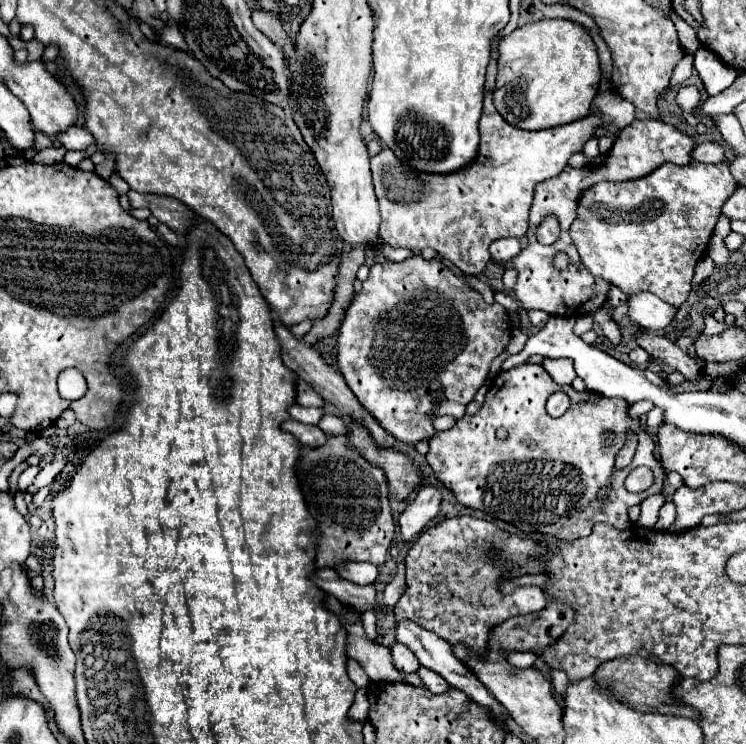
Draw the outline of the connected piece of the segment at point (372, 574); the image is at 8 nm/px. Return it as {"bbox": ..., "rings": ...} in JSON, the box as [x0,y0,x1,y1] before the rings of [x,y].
{"bbox":[338,562,378,584],"rings":[[[352,562],[346,564],[342,568],[338,568],[338,574],[350,582],[358,582],[358,584],[370,584],[378,578],[378,568],[368,564],[368,562]]]}

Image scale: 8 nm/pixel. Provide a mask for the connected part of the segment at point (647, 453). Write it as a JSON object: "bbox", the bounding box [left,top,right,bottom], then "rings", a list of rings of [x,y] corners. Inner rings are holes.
{"bbox":[426,364,664,540],"rings":[[[522,364],[494,378],[478,414],[464,416],[454,428],[436,432],[430,438],[426,460],[436,478],[462,506],[482,510],[522,532],[542,532],[550,538],[574,540],[590,536],[596,522],[624,530],[630,528],[628,508],[662,492],[664,486],[664,468],[654,458],[652,438],[626,412],[628,404],[624,400],[558,386],[542,366]],[[558,390],[568,394],[570,408],[564,416],[552,418],[546,412],[546,400]],[[498,428],[506,430],[506,438],[496,436]],[[604,430],[618,434],[616,446],[602,448],[600,438]],[[628,432],[638,436],[638,448],[632,464],[616,472],[614,458],[624,446]],[[638,466],[648,466],[654,472],[654,484],[634,494],[626,490],[624,480]],[[610,480],[618,480],[618,492],[610,492],[610,500],[600,508],[596,494]]]}

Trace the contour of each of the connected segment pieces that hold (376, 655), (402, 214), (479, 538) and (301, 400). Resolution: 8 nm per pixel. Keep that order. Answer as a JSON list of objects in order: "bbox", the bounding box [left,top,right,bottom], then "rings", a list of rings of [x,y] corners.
[{"bbox":[346,622,424,686],"rings":[[[362,622],[346,624],[348,630],[348,656],[354,658],[364,672],[370,676],[374,682],[406,682],[412,686],[424,686],[420,676],[416,672],[406,674],[400,672],[394,662],[392,662],[392,652],[384,644],[368,642]]]},{"bbox":[372,90,602,276],"rings":[[[486,90],[484,112],[480,118],[480,150],[476,158],[468,166],[464,166],[464,170],[458,170],[452,174],[416,172],[404,166],[390,148],[384,148],[378,156],[372,158],[372,178],[374,178],[374,188],[380,202],[380,216],[382,216],[380,238],[388,242],[392,248],[408,248],[408,250],[432,248],[440,256],[450,260],[456,268],[460,268],[464,274],[478,276],[480,272],[484,272],[486,264],[490,262],[488,246],[492,240],[506,238],[506,236],[522,238],[526,234],[528,210],[532,206],[534,186],[542,180],[558,176],[568,164],[570,154],[582,150],[586,140],[594,136],[594,130],[600,124],[602,124],[602,118],[596,114],[590,114],[582,120],[576,120],[558,128],[548,128],[538,132],[520,130],[508,124],[506,120],[502,120],[500,112],[494,108],[492,92]]]},{"bbox":[394,516,554,652],"rings":[[[456,516],[428,528],[406,556],[408,588],[394,608],[396,620],[414,620],[452,644],[464,642],[472,650],[484,652],[492,626],[546,606],[544,594],[534,586],[516,588],[510,596],[502,596],[496,590],[498,574],[510,577],[511,570],[511,577],[520,577],[546,570],[546,562],[550,562],[554,552],[546,550],[544,554],[536,554],[538,546],[538,540],[518,538],[488,520],[472,516]]]},{"bbox":[296,378,324,406],"rings":[[[298,378],[296,390],[298,390],[298,394],[296,394],[296,402],[298,402],[300,406],[324,406],[322,396],[320,396],[318,392],[314,392],[314,388],[308,386],[304,380]]]}]

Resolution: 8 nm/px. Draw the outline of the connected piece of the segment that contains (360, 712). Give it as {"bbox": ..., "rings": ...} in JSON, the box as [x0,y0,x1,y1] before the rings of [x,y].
{"bbox":[350,688,368,722],"rings":[[[358,688],[356,692],[356,700],[350,708],[350,718],[354,720],[360,720],[360,722],[366,722],[366,716],[368,716],[368,698],[366,698],[366,688]]]}

